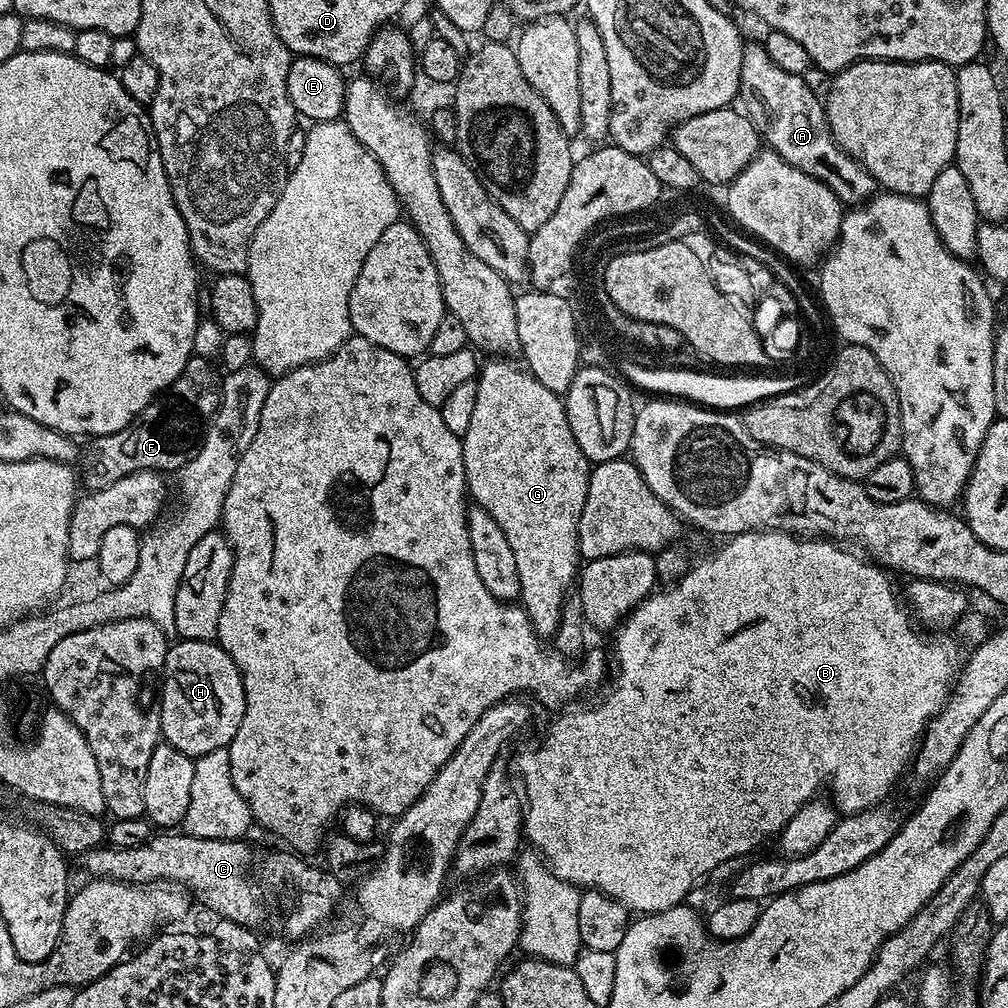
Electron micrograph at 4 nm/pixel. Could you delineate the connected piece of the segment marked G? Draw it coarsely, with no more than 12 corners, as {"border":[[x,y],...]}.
{"border":[[479,369],[466,492],[552,638],[582,564],[590,461],[563,399]]}

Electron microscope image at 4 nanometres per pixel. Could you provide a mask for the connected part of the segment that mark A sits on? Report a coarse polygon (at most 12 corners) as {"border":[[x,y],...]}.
{"border":[[745,43],[738,96],[763,143],[841,204],[876,179],[838,146],[804,76]]}

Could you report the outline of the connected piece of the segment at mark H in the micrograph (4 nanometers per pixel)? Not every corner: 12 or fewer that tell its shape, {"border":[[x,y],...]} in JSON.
{"border":[[177,639],[158,689],[163,743],[227,748],[246,710],[219,643]]}

